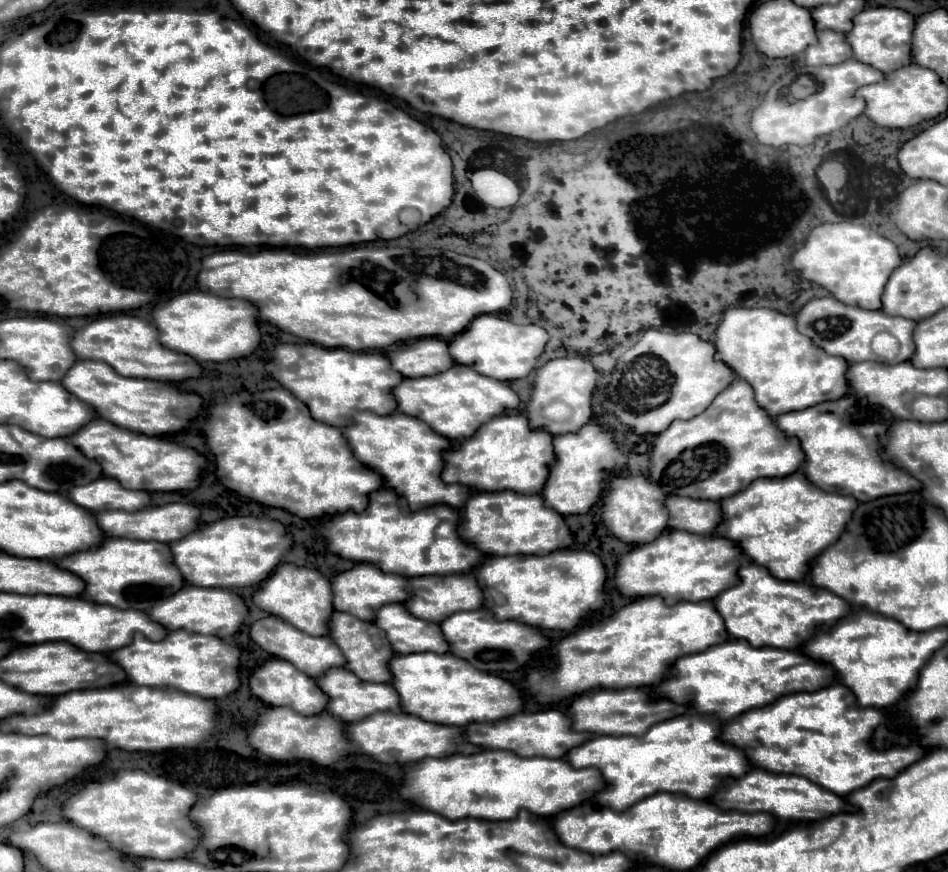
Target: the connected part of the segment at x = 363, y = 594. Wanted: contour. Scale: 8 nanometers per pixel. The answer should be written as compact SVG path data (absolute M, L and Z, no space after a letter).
M356 564L352 570L338 574L332 580L332 590L334 590L334 608L338 612L348 612L366 622L374 622L376 612L382 606L406 602L412 596L412 592L408 590L408 578L398 574L386 574L374 564Z

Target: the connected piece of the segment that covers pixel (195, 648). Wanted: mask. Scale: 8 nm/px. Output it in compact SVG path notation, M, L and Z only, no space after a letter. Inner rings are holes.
M174 630L168 634L168 638L160 642L150 642L144 640L144 636L138 636L130 646L120 648L110 656L126 670L128 682L132 684L148 684L154 688L180 688L196 696L224 698L240 688L240 654L240 646L226 644L218 636Z

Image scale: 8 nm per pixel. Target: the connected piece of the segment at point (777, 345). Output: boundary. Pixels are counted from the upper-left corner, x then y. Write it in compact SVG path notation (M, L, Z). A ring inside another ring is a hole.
M730 308L716 336L716 360L724 360L738 378L752 384L758 404L772 416L804 410L848 394L848 362L826 354L796 328L796 318L770 308Z

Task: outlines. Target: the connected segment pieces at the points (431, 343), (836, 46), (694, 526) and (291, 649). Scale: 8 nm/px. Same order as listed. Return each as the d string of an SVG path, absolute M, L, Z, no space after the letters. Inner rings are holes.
M420 338L388 354L392 368L406 378L434 376L446 372L456 362L448 352L448 342L440 338Z
M822 30L818 32L820 42L810 46L802 60L806 66L822 66L822 64L842 64L852 58L852 48L846 42L846 34L836 30Z
M668 496L666 508L670 512L670 528L688 528L688 532L714 534L722 522L720 502L694 500L688 496Z
M268 616L262 620L256 620L250 628L250 638L268 654L288 660L292 662L296 668L300 668L304 674L312 676L312 678L320 678L324 676L330 668L344 668L346 660L344 654L340 652L340 648L334 644L334 640L330 640L328 636L310 636L306 632L300 632L298 628L290 626L288 622L276 618L276 616Z

